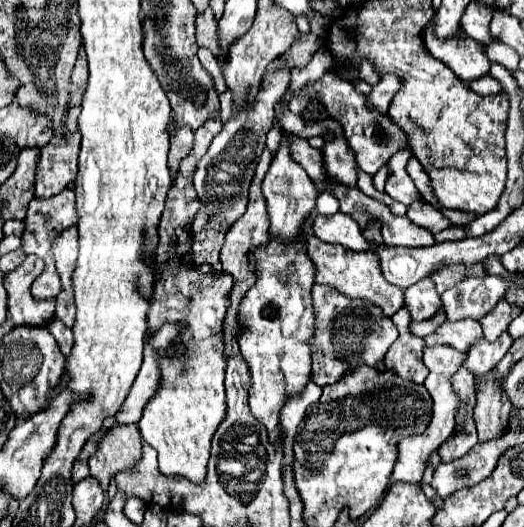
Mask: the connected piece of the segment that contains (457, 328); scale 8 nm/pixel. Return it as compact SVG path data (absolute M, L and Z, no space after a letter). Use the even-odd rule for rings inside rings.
M446 320L442 326L438 326L438 330L432 336L426 336L426 344L448 344L456 350L468 352L470 344L474 344L474 340L482 338L482 326L474 320L460 320L460 322L450 322Z

